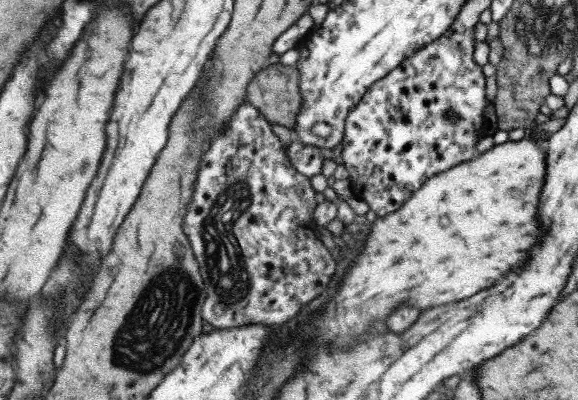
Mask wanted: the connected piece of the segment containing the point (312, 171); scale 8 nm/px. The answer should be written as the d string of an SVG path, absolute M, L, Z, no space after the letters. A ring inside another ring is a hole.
M295 133L290 134L289 145L286 147L286 157L293 169L307 178L320 173L321 148L304 144Z

